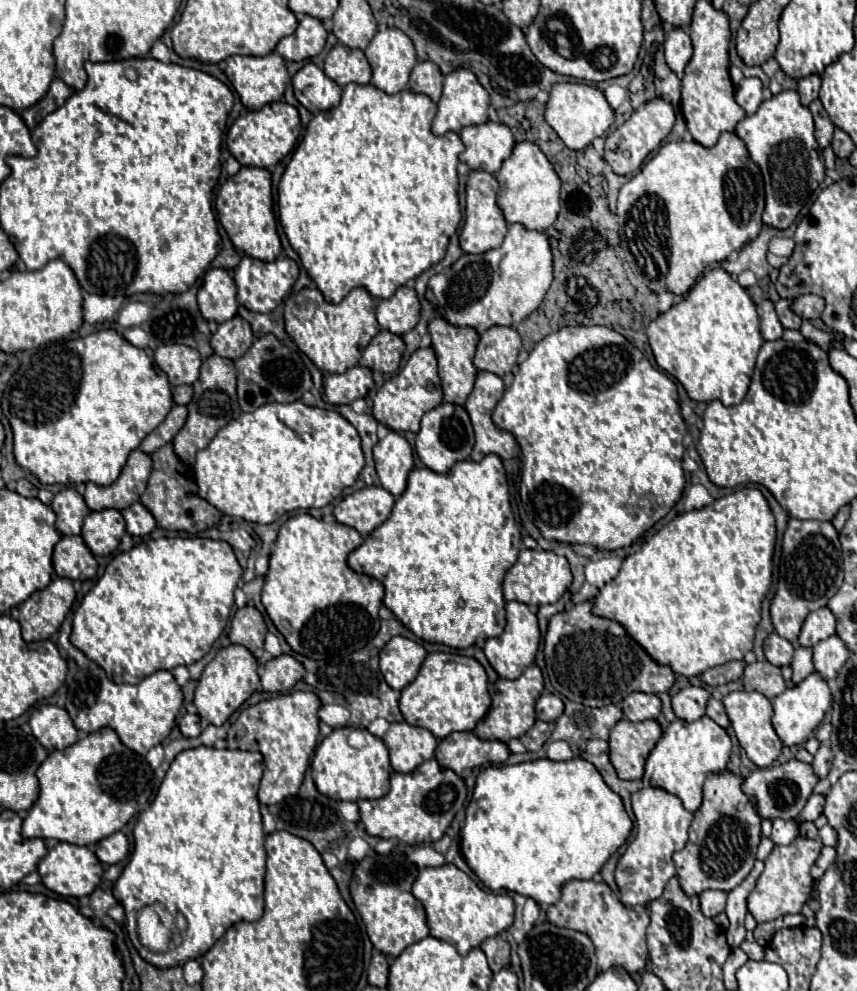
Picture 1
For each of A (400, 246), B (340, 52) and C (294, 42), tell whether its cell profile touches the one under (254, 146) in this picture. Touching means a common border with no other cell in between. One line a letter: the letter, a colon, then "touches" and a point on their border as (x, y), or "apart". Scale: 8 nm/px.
A: touches (297, 142)
B: apart
C: apart

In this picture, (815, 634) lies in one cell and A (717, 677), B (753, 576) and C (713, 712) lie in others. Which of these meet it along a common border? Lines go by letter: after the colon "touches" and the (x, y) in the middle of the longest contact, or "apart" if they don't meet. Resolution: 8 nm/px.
A: apart
B: apart
C: apart

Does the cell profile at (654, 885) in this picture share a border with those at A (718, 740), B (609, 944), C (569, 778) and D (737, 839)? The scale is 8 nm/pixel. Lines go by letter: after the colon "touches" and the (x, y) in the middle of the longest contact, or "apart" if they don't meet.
A: touches (671, 793)
B: touches (628, 905)
C: touches (633, 833)
D: touches (684, 845)

